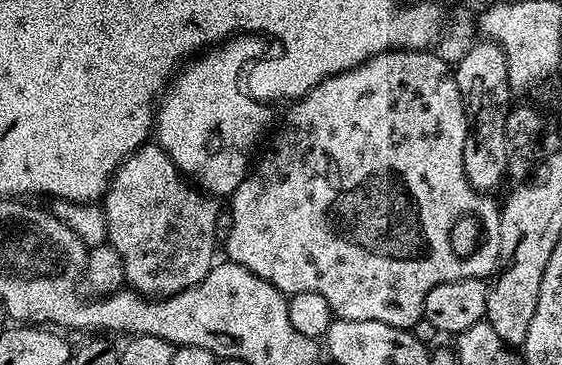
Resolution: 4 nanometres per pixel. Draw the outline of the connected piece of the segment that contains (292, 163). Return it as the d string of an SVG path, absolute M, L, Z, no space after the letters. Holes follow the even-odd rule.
M390 49L384 53L373 55L368 61L362 61L349 71L341 71L337 75L327 77L317 83L304 97L298 98L295 105L287 113L279 134L271 141L271 146L263 153L263 158L254 162L247 177L230 194L231 226L227 229L226 260L237 263L253 275L273 283L284 293L290 295L301 291L317 291L322 295L336 318L345 321L376 321L389 327L410 330L423 320L425 295L433 291L441 283L453 283L457 279L490 278L495 272L499 244L501 243L501 227L499 226L500 206L495 205L491 195L476 191L469 183L463 166L463 152L467 138L467 112L461 99L461 91L457 87L457 79L452 66L439 58L438 52L421 49ZM462 217L476 217L483 228L483 242L479 249L472 253L455 253L455 245L451 242L451 232L455 229L455 221Z

